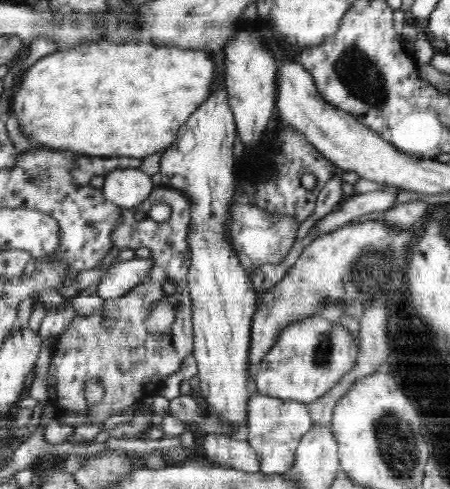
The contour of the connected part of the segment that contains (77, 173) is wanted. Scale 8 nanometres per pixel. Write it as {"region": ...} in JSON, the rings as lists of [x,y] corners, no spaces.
{"region":[[[78,154],[74,159],[72,167],[72,176],[76,184],[86,185],[94,175],[109,174],[116,168],[130,168],[139,170],[142,167],[142,158],[136,157],[109,157],[102,158],[96,156],[86,156]]]}

